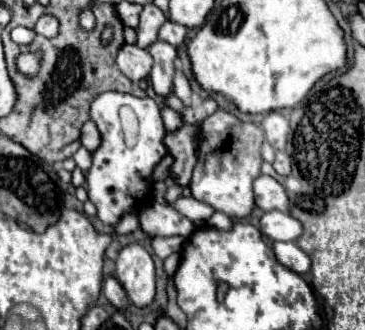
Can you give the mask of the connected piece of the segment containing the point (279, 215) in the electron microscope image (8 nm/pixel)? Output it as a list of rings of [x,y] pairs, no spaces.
[[[269,211],[261,217],[261,233],[271,241],[295,241],[301,235],[301,223],[283,211]]]

